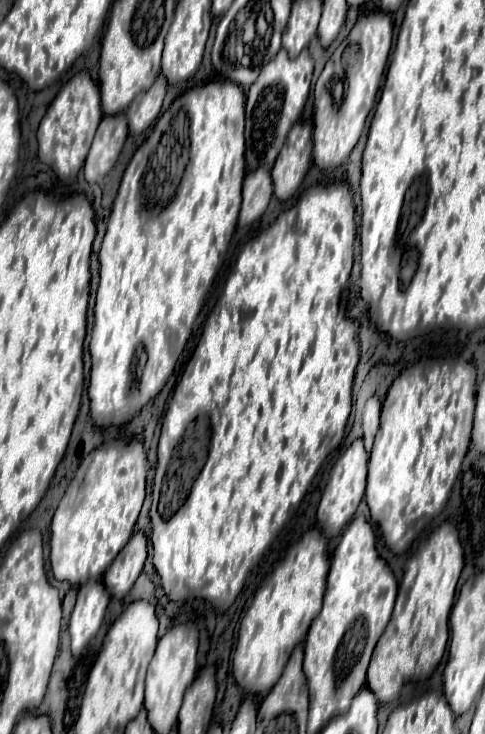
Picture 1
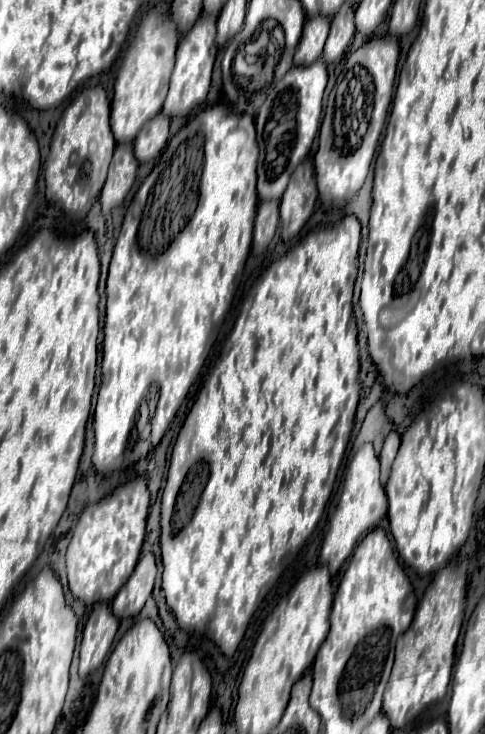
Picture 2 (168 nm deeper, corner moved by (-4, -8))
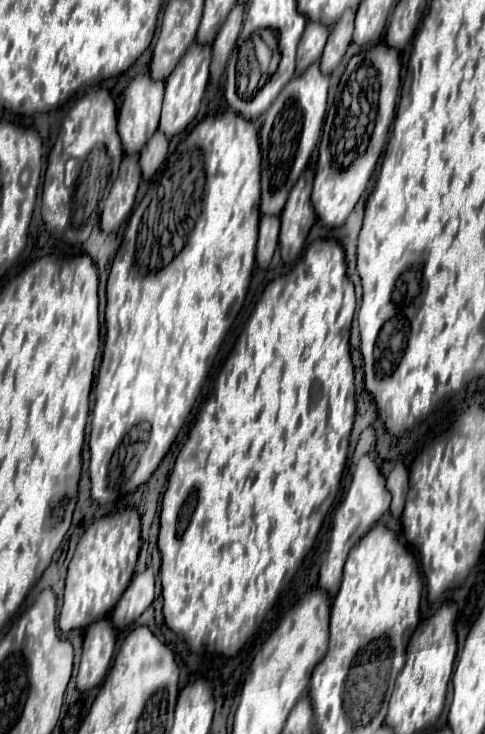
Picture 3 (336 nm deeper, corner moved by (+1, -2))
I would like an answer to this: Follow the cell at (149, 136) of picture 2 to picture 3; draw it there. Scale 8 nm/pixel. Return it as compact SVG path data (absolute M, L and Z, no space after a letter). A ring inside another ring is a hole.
M156 131L156 135L146 143L146 147L140 153L140 169L142 177L148 181L152 175L160 169L160 165L168 157L168 137L162 131Z

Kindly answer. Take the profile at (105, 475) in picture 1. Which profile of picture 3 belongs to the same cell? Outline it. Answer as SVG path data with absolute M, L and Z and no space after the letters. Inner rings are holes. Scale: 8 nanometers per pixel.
M134 509L118 511L106 519L98 519L82 535L76 553L68 567L64 603L60 611L60 629L70 633L74 629L84 631L96 619L102 619L112 613L114 605L126 591L134 575L134 567L140 553L140 515Z

